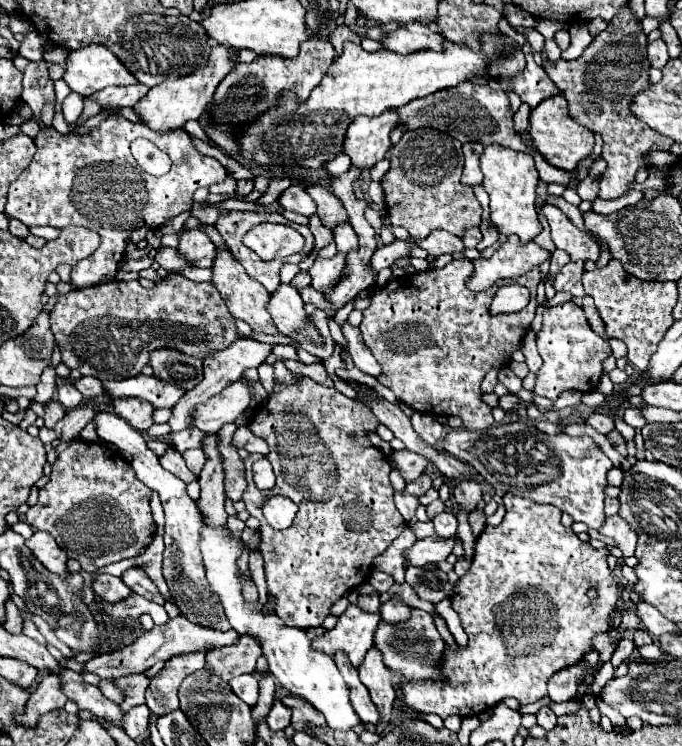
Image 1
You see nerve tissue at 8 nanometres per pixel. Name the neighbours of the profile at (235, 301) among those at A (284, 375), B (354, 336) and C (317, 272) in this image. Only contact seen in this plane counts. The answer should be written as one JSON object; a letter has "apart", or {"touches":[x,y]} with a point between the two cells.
{"A":"apart","B":"apart","C":"apart"}

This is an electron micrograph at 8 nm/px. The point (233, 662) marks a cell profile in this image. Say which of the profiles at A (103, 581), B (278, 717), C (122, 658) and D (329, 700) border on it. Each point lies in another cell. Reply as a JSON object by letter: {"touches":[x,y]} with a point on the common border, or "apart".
{"A":"apart","B":"apart","C":{"touches":[226,646]},"D":{"touches":[254,639]}}

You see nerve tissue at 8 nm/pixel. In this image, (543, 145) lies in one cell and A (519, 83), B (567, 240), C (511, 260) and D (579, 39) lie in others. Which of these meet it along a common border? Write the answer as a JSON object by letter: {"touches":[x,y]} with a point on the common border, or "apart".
{"A":{"touches":[544,99]},"B":"apart","C":"apart","D":"apart"}

